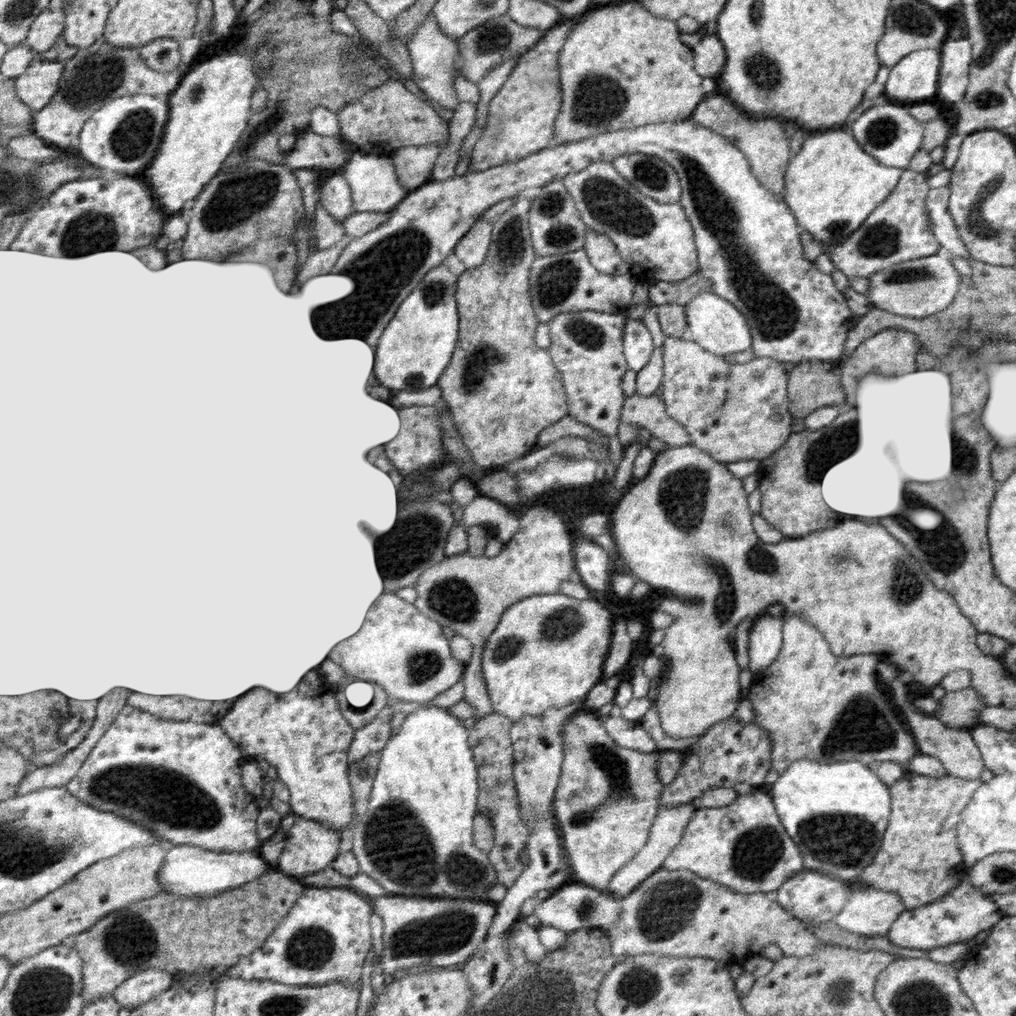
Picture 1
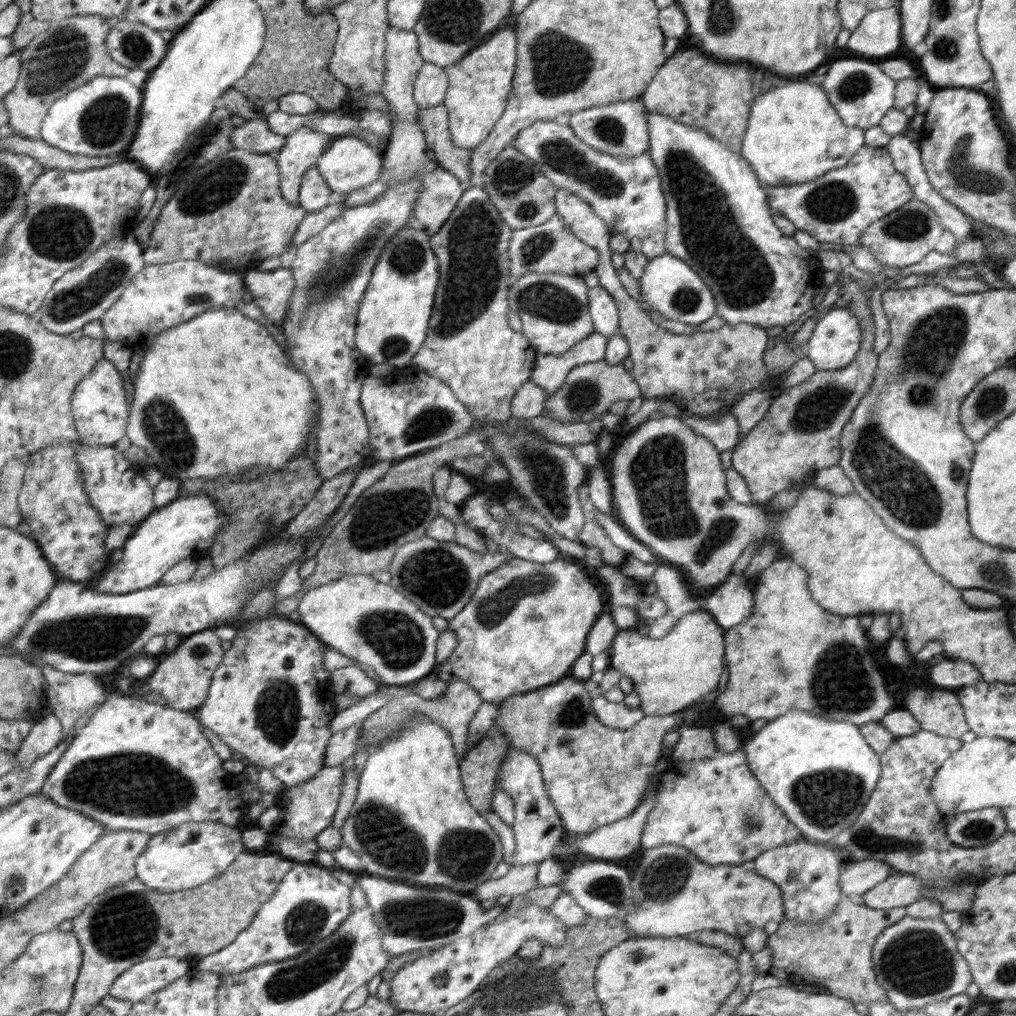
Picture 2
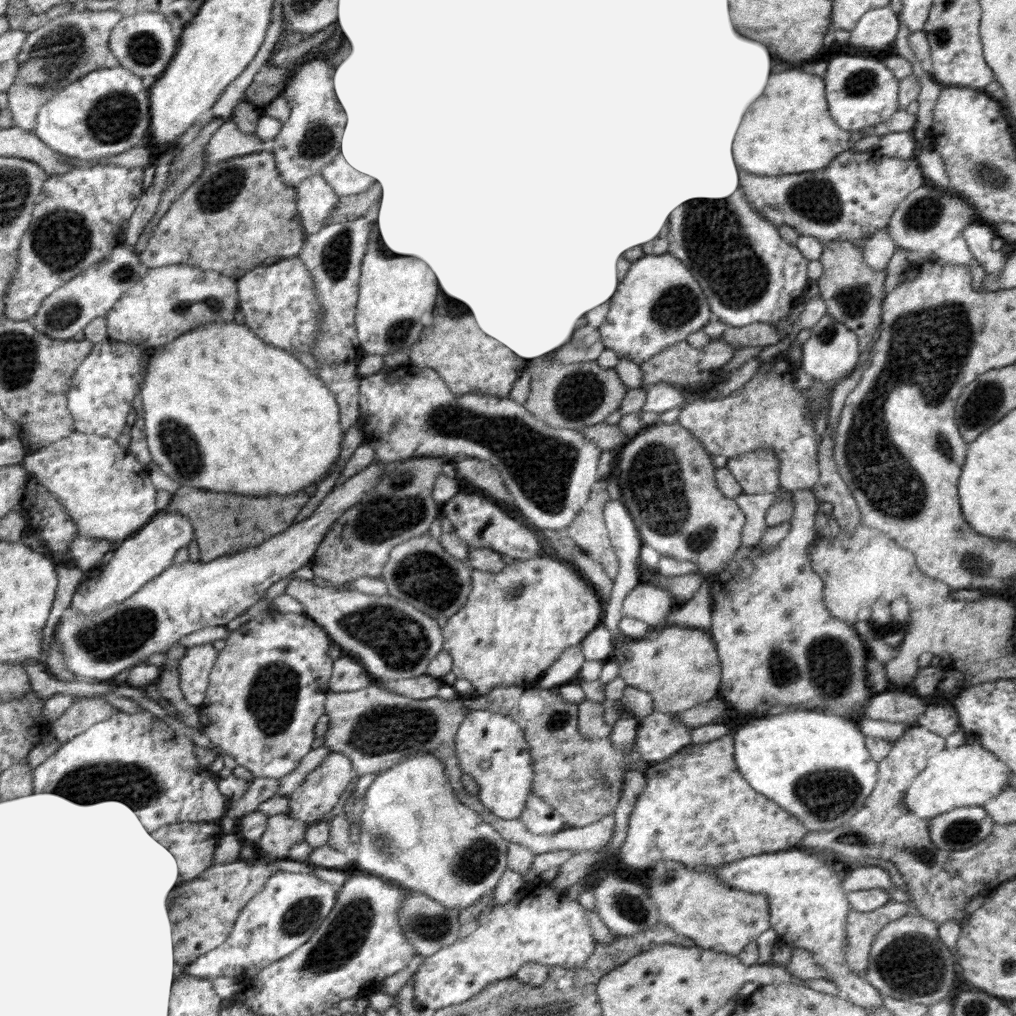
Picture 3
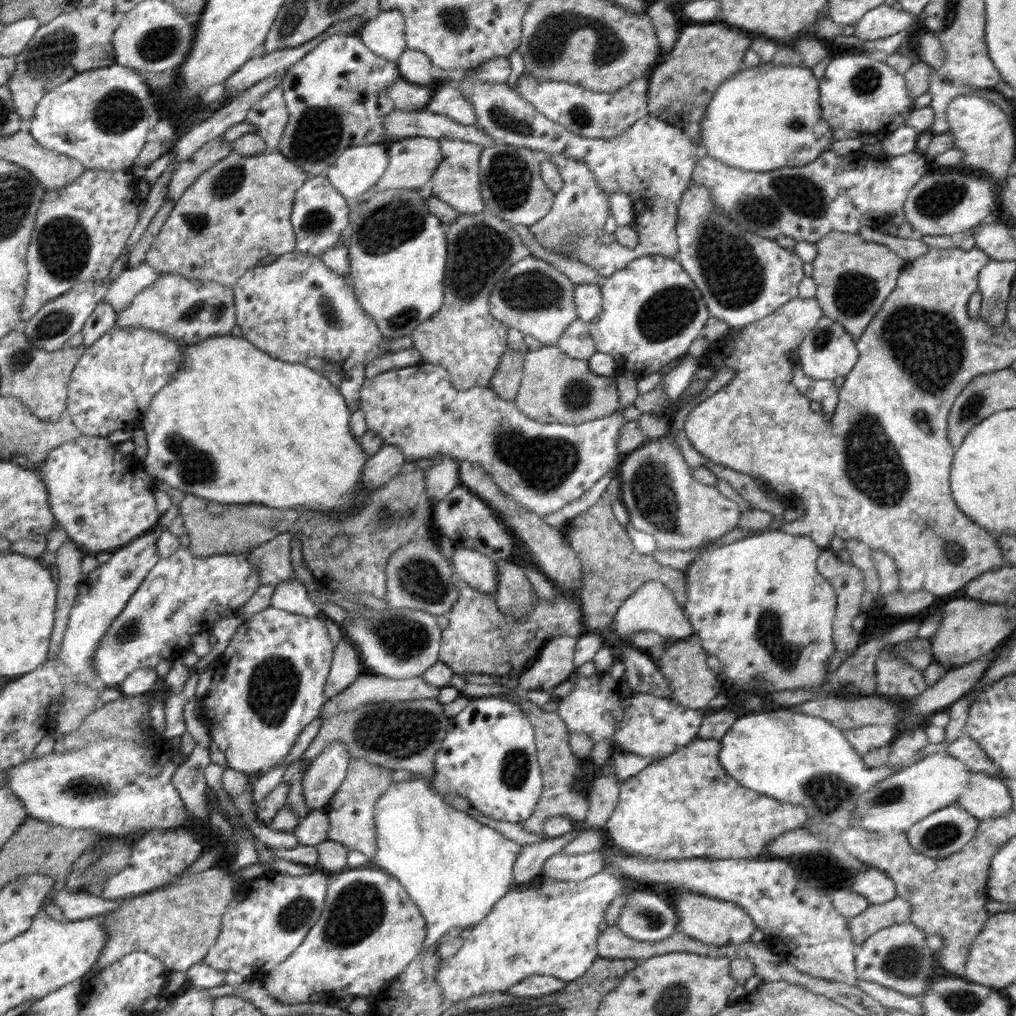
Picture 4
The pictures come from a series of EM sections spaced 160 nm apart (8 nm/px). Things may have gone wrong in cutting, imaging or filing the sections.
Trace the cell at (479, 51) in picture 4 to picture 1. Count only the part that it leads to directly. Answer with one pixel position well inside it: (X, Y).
(482, 51)

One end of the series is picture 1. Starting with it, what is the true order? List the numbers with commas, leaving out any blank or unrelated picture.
1, 2, 3, 4

